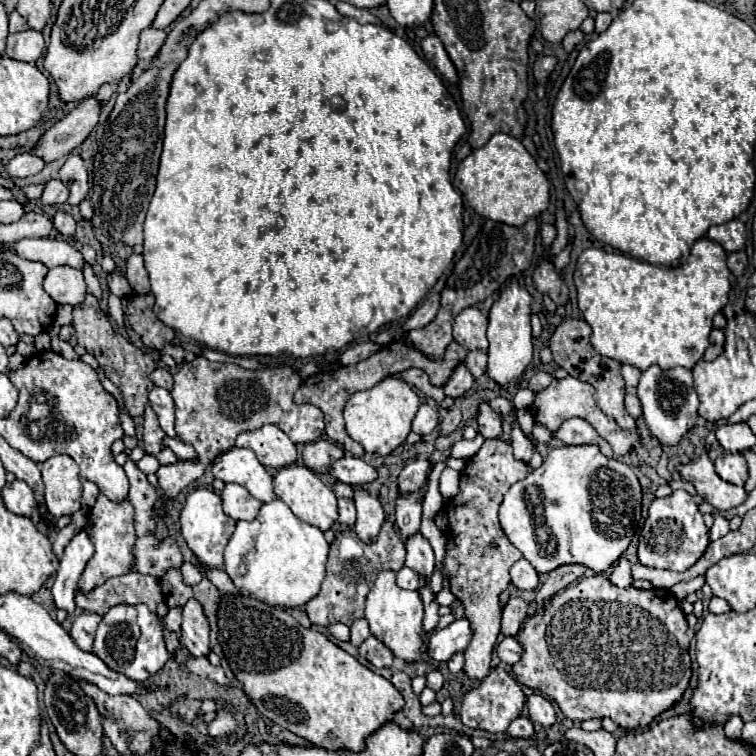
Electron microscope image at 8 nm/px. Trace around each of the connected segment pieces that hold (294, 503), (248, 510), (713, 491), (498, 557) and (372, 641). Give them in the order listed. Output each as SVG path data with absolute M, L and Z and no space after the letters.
M298 464L284 466L278 470L278 474L272 476L272 482L274 482L276 498L280 498L300 520L318 526L322 532L332 528L334 522L338 520L338 508L336 508L334 492L310 468L298 466Z
M226 484L220 496L224 512L234 520L254 520L262 506L260 500L256 500L244 486L238 484Z
M708 446L704 452L690 460L688 464L678 464L676 474L680 480L690 482L696 488L696 496L700 496L704 502L712 504L716 510L730 510L746 500L746 492L742 486L734 486L730 482L724 482L716 470L712 460L708 458Z
M486 440L482 448L466 460L464 470L460 472L460 492L442 508L448 518L446 534L450 542L450 548L442 560L442 576L448 580L448 590L462 602L466 620L470 622L472 638L464 652L464 672L478 680L490 672L490 656L500 634L500 594L510 584L508 570L522 558L520 550L508 542L500 528L498 508L510 486L524 480L530 472L532 468L526 462L514 458L508 442Z
M374 636L366 638L358 650L360 650L360 656L366 658L376 668L390 668L394 662L394 654L390 652L390 648Z

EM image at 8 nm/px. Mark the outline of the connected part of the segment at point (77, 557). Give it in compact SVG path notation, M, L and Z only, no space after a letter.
M80 530L70 544L64 548L64 556L60 560L60 568L56 572L56 582L52 586L52 596L56 596L58 608L72 614L76 610L74 604L74 590L78 586L80 574L86 566L86 562L94 554L94 544L90 540L90 534L86 530Z

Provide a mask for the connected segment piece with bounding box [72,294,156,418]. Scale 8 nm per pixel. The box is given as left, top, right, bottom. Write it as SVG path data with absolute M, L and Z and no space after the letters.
M86 294L84 302L80 302L80 304L74 306L74 322L72 324L74 324L74 330L76 330L78 344L84 346L90 354L94 354L94 358L104 368L106 376L118 386L128 414L132 418L142 416L144 414L144 408L148 404L148 390L152 386L152 382L150 382L148 376L156 368L156 362L154 362L152 354L144 352L142 348L136 348L122 334L114 332L108 316L102 312L98 300L92 294Z

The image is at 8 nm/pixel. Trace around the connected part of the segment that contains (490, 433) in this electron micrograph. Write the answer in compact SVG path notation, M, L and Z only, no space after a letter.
M480 404L476 420L478 420L478 432L482 432L484 438L500 438L502 418L488 404Z

